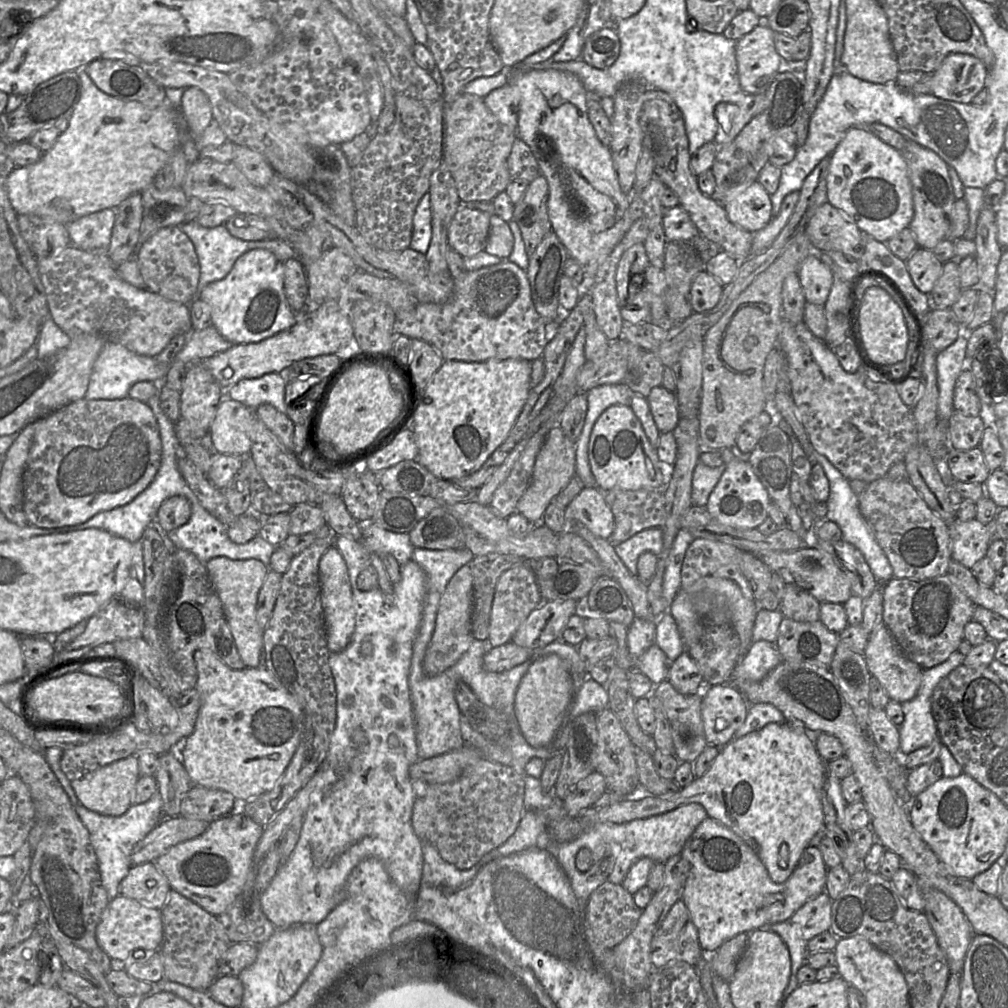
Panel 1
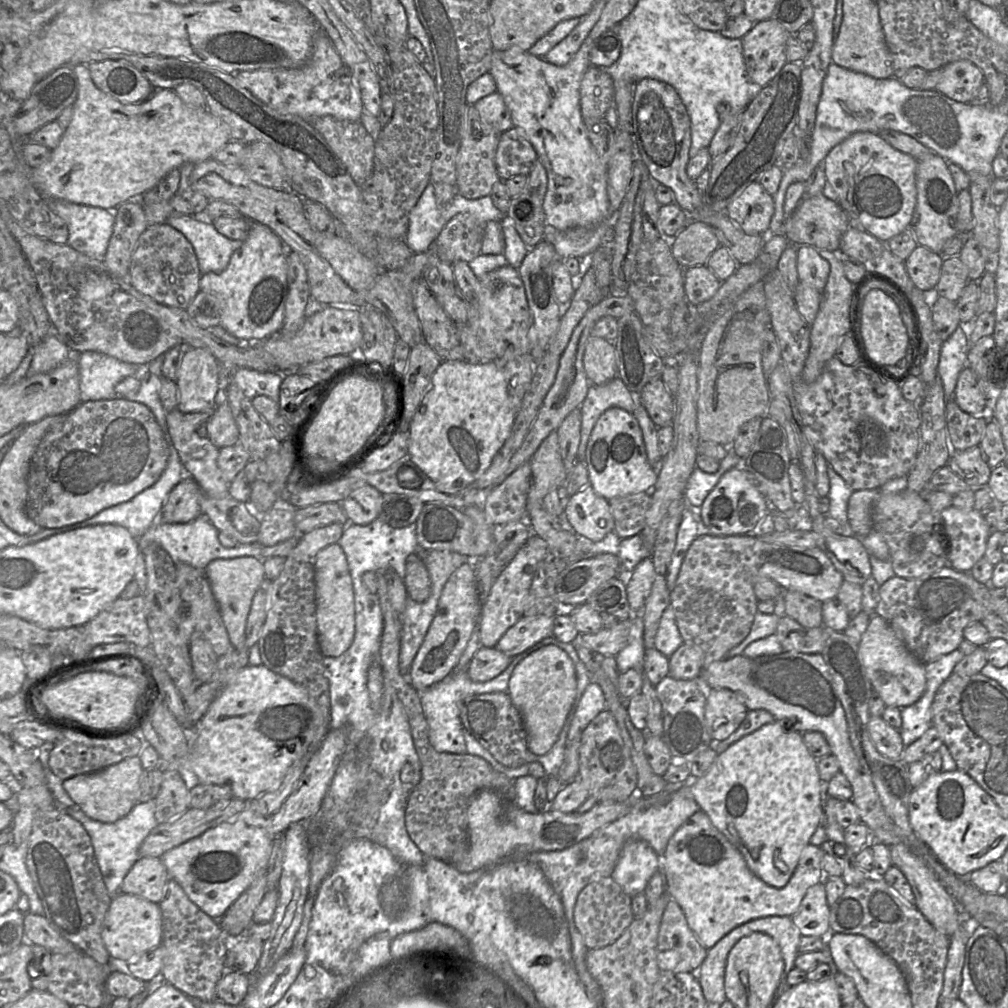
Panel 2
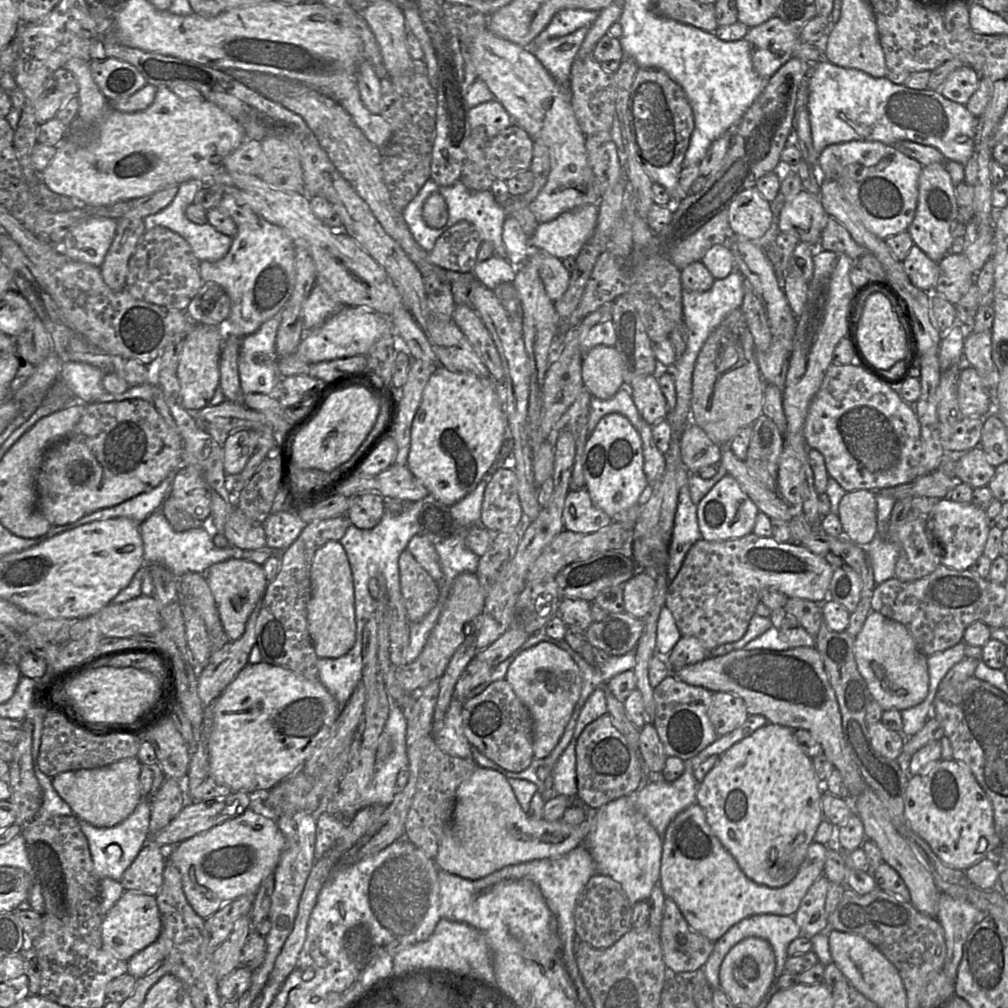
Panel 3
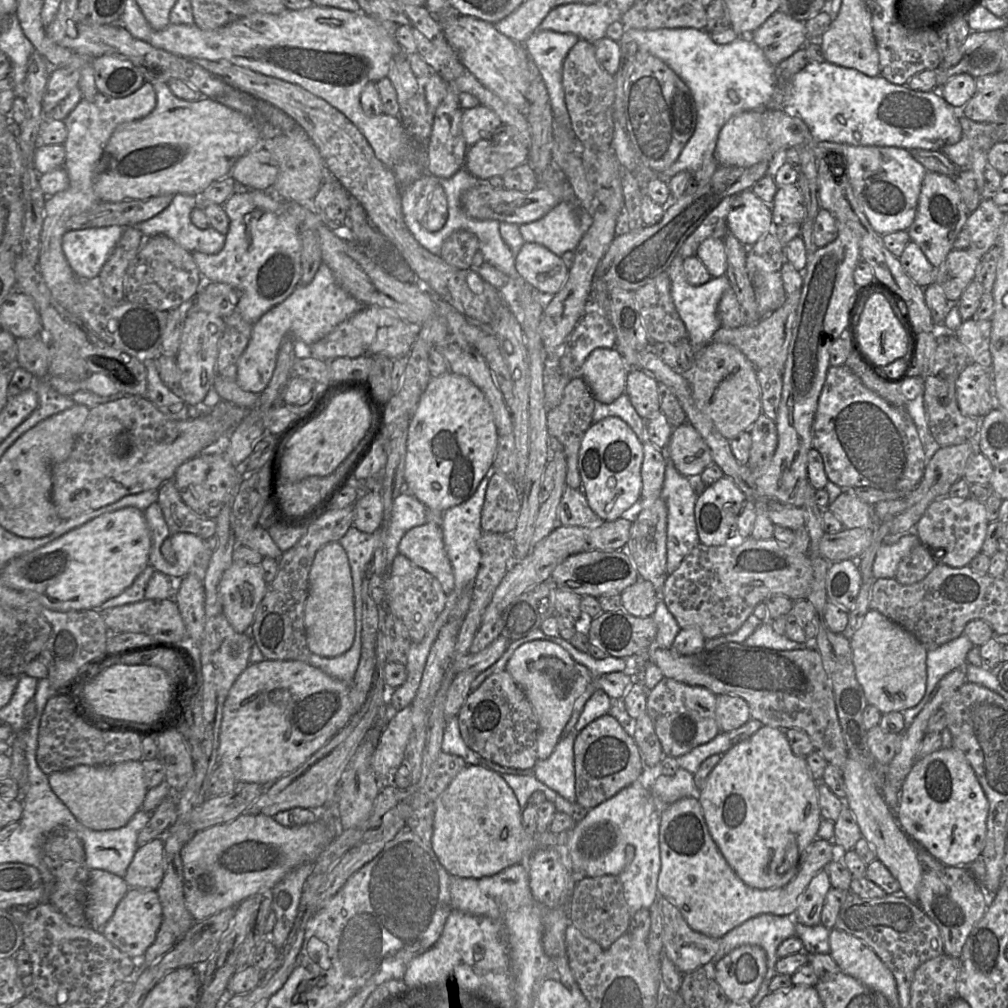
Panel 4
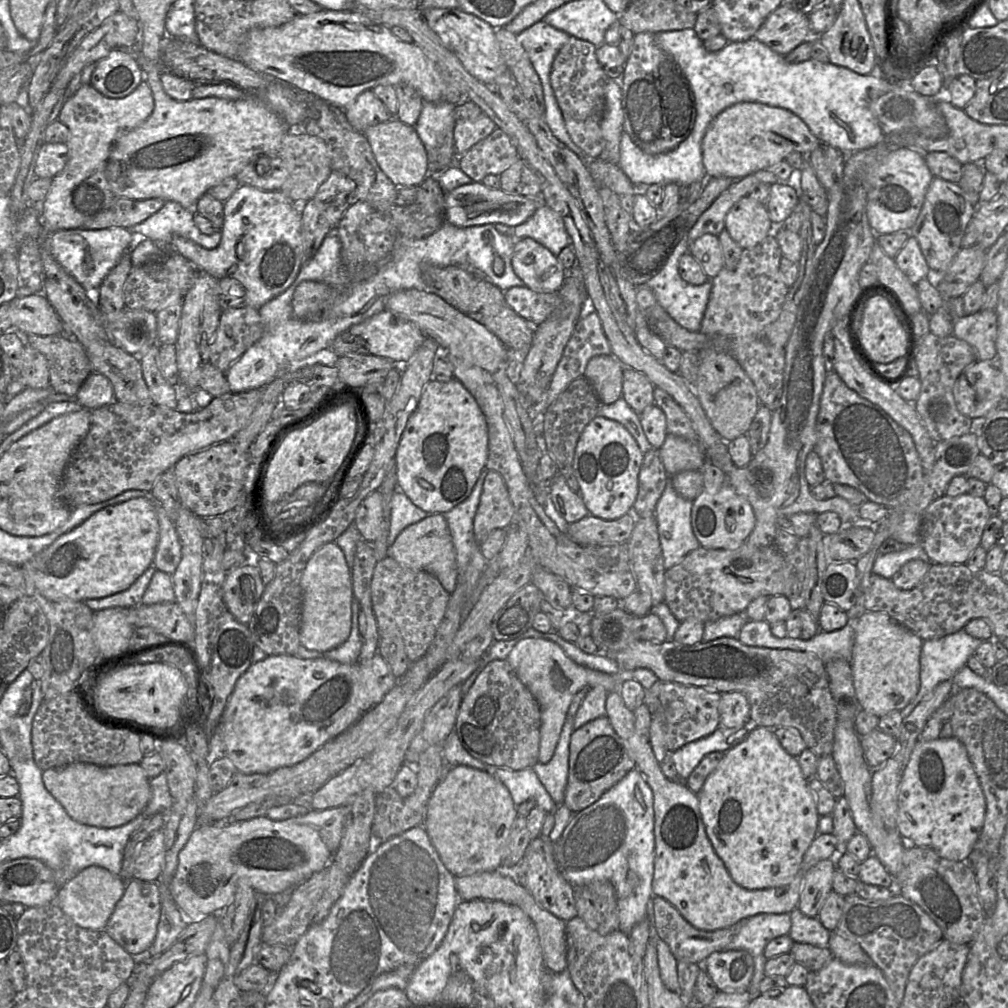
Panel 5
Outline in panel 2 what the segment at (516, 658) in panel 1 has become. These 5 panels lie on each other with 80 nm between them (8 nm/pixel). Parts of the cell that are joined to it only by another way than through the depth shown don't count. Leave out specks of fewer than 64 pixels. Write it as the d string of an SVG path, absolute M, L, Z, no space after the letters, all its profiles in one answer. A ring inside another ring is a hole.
M482 647L473 656L466 671L474 682L486 682L501 674L511 663L507 656L495 647Z

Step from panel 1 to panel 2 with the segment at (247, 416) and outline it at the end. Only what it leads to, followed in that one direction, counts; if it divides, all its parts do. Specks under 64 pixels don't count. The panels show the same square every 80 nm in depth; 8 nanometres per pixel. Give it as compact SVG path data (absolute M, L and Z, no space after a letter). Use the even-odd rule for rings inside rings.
M227 402L215 408L206 428L209 439L219 449L239 442L239 429Z

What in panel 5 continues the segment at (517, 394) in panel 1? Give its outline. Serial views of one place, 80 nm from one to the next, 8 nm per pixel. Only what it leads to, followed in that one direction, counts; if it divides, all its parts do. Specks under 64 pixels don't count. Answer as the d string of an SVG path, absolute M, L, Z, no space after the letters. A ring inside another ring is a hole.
M452 378L449 381L437 381L430 380L424 387L421 394L418 405L410 416L404 431L402 433L401 439L399 441L396 454L395 454L395 469L397 476L397 486L414 505L418 508L424 510L428 514L445 514L446 512L453 509L455 506L459 505L465 501L471 494L475 483L477 482L479 475L486 465L488 457L488 428L486 419L477 404L475 398L471 393L463 386L463 384L456 378Z

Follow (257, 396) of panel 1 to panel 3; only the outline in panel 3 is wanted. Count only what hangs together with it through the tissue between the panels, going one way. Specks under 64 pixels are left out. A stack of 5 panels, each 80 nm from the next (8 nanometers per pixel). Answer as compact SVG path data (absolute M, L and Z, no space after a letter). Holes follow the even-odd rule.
M281 311L265 321L254 333L243 337L238 371L244 394L274 395L280 378L275 342Z

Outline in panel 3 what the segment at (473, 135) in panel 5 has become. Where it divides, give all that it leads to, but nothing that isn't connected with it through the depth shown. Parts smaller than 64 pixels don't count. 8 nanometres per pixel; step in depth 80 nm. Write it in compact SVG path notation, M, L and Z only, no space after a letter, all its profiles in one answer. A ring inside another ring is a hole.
M497 99L469 108L470 129L484 131L487 141L513 124L512 118Z

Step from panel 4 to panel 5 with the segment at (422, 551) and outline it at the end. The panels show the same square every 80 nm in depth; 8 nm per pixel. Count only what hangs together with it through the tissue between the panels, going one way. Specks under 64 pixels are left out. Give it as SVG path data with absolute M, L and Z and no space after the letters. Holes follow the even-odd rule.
M429 514L422 521L406 527L388 547L387 556L405 567L432 574L450 595L456 589L458 568L455 548L447 521L442 514Z

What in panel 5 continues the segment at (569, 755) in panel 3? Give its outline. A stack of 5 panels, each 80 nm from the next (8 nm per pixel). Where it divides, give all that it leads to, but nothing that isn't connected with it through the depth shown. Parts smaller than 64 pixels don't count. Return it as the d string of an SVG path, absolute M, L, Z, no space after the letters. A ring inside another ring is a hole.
M566 716L551 760L547 763L538 761L532 767L557 806L563 804L565 796L569 772L569 745L575 731L573 723L574 719Z

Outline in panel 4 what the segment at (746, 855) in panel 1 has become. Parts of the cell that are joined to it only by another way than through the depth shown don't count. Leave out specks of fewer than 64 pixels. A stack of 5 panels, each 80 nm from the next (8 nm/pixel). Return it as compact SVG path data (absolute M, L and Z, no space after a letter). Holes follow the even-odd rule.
M685 797L666 807L660 814L659 829L660 872L657 880L659 895L667 898L696 932L713 938L722 938L727 932L744 921L761 914L789 915L798 907L801 894L811 879L831 860L842 860L846 851L839 851L833 841L816 838L807 848L805 859L795 877L786 885L756 889L747 886L729 866L711 837L699 799Z

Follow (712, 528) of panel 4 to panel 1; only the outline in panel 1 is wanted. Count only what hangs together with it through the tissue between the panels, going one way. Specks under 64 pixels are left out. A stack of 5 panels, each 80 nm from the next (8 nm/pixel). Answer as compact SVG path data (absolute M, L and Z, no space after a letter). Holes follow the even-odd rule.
M733 457L720 481L709 496L708 512L720 523L739 529L758 529L769 516L771 500L768 492L748 461Z

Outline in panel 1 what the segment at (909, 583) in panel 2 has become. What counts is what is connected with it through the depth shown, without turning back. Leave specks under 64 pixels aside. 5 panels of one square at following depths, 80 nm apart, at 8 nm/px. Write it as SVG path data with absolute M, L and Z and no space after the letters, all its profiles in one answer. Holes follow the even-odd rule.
M948 574L925 580L893 577L883 586L883 623L902 652L922 669L943 663L964 640L964 627L973 620L975 604Z

